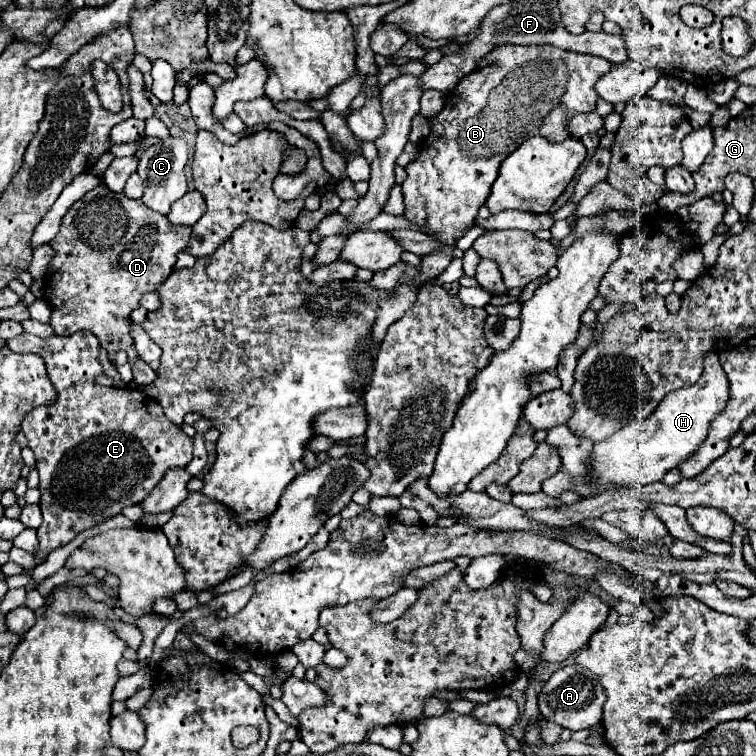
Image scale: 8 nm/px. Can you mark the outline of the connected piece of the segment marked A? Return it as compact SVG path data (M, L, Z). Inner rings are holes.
M578 663L566 665L564 669L552 673L552 677L544 683L542 691L538 693L540 715L570 731L596 727L602 721L604 701L606 701L606 693L604 693L604 687L600 685L600 679Z

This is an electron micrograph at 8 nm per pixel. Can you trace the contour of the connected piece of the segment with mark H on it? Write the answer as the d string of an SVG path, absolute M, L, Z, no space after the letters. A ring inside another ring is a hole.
M712 351L704 357L704 373L692 387L676 389L664 397L664 401L654 409L650 417L644 421L632 421L624 425L624 429L616 431L612 437L594 443L592 449L592 473L596 473L596 487L594 485L580 485L570 473L558 471L550 479L544 481L542 491L546 495L560 495L564 491L574 491L582 499L594 497L604 491L604 487L632 487L632 485L650 485L664 477L666 471L678 467L686 461L698 445L706 439L710 421L726 407L728 403L728 377L718 361L718 353Z

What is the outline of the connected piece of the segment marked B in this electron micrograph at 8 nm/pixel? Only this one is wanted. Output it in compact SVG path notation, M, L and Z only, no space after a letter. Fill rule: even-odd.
M502 45L500 49L494 49L492 53L488 53L486 61L490 61L492 65L472 71L468 77L464 77L456 85L456 93L452 89L444 97L444 109L436 117L430 119L430 135L424 139L420 155L412 163L406 165L408 177L402 183L402 195L406 203L404 219L410 223L416 223L418 227L424 227L430 237L436 237L436 241L444 245L444 251L440 249L440 253L420 257L422 263L420 263L420 273L416 275L416 279L408 283L408 287L400 285L392 289L392 297L380 303L376 321L372 325L372 333L352 353L352 363L354 365L366 363L366 371L368 371L368 375L360 377L360 385L362 385L360 393L364 393L364 387L370 381L370 373L374 369L374 357L384 341L384 333L388 325L398 321L410 309L412 301L416 301L416 293L420 285L438 277L450 265L454 257L452 253L448 253L448 249L452 249L452 245L456 245L456 241L474 225L478 209L484 205L486 197L490 195L490 187L498 177L498 169L504 157L516 151L518 145L522 145L528 137L534 137L534 135L546 137L548 141L566 141L570 137L568 121L578 113L588 113L596 109L598 93L594 85L602 75L606 75L612 69L612 63L606 59L564 51L552 45L532 45L532 47Z

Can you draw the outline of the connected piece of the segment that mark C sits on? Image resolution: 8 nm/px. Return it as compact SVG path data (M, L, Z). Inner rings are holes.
M168 137L168 139L160 139L154 145L146 147L140 155L140 165L138 165L138 175L144 181L144 205L148 205L150 209L168 215L170 213L170 205L174 201L178 201L180 197L184 197L184 193L188 191L188 181L184 175L184 167L188 163L188 145L184 141L184 137Z

